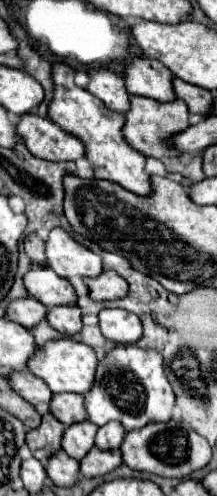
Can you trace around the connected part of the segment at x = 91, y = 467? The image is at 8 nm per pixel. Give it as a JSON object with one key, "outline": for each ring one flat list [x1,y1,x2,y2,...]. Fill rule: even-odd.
{"outline":[[92,446,92,450,80,460,80,472,88,478,94,478,112,472,120,464,122,464,120,450,100,450,98,446]]}

